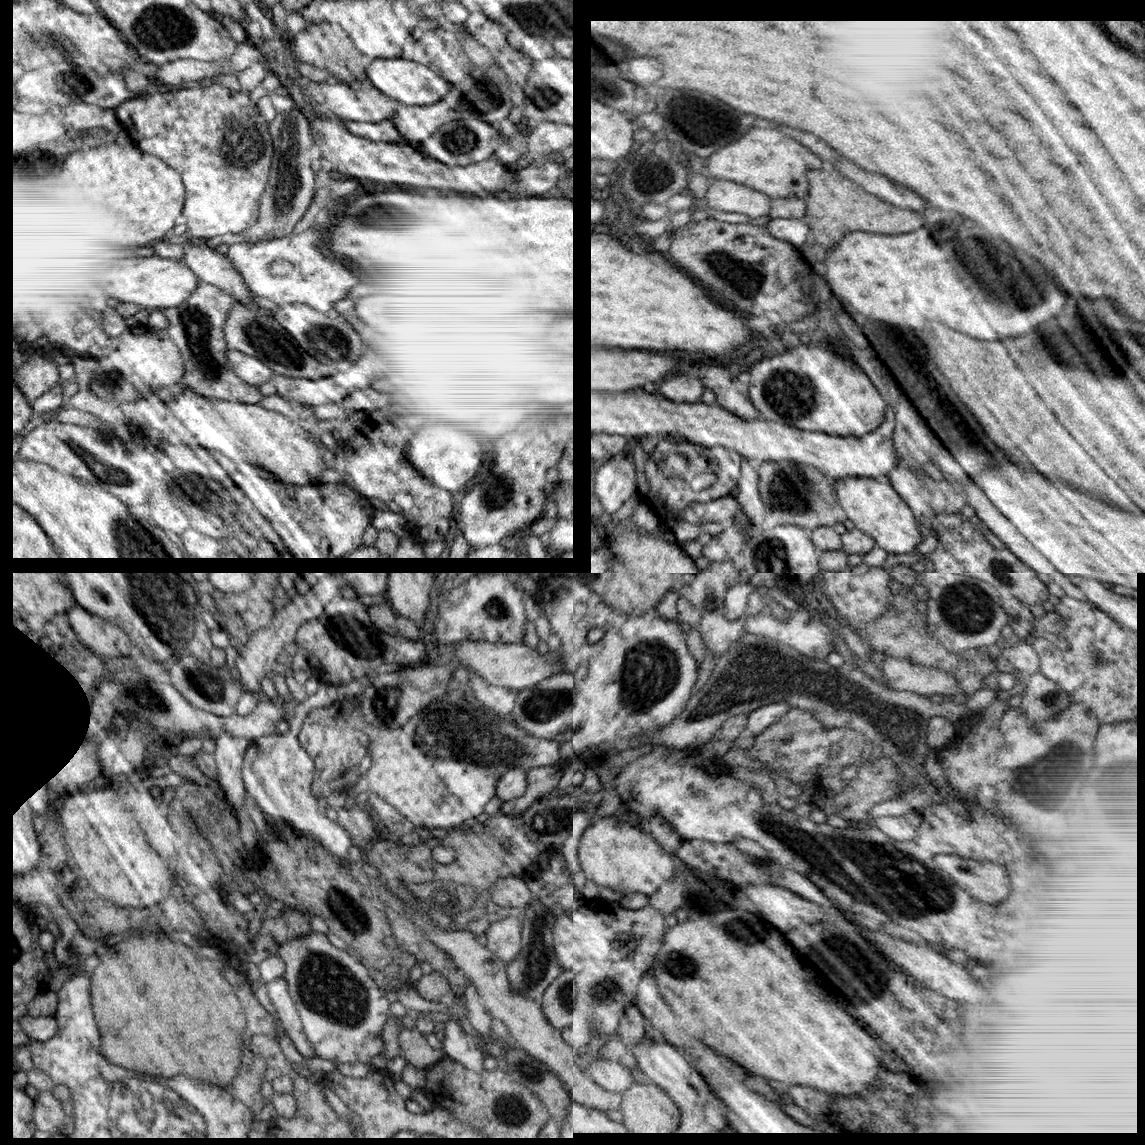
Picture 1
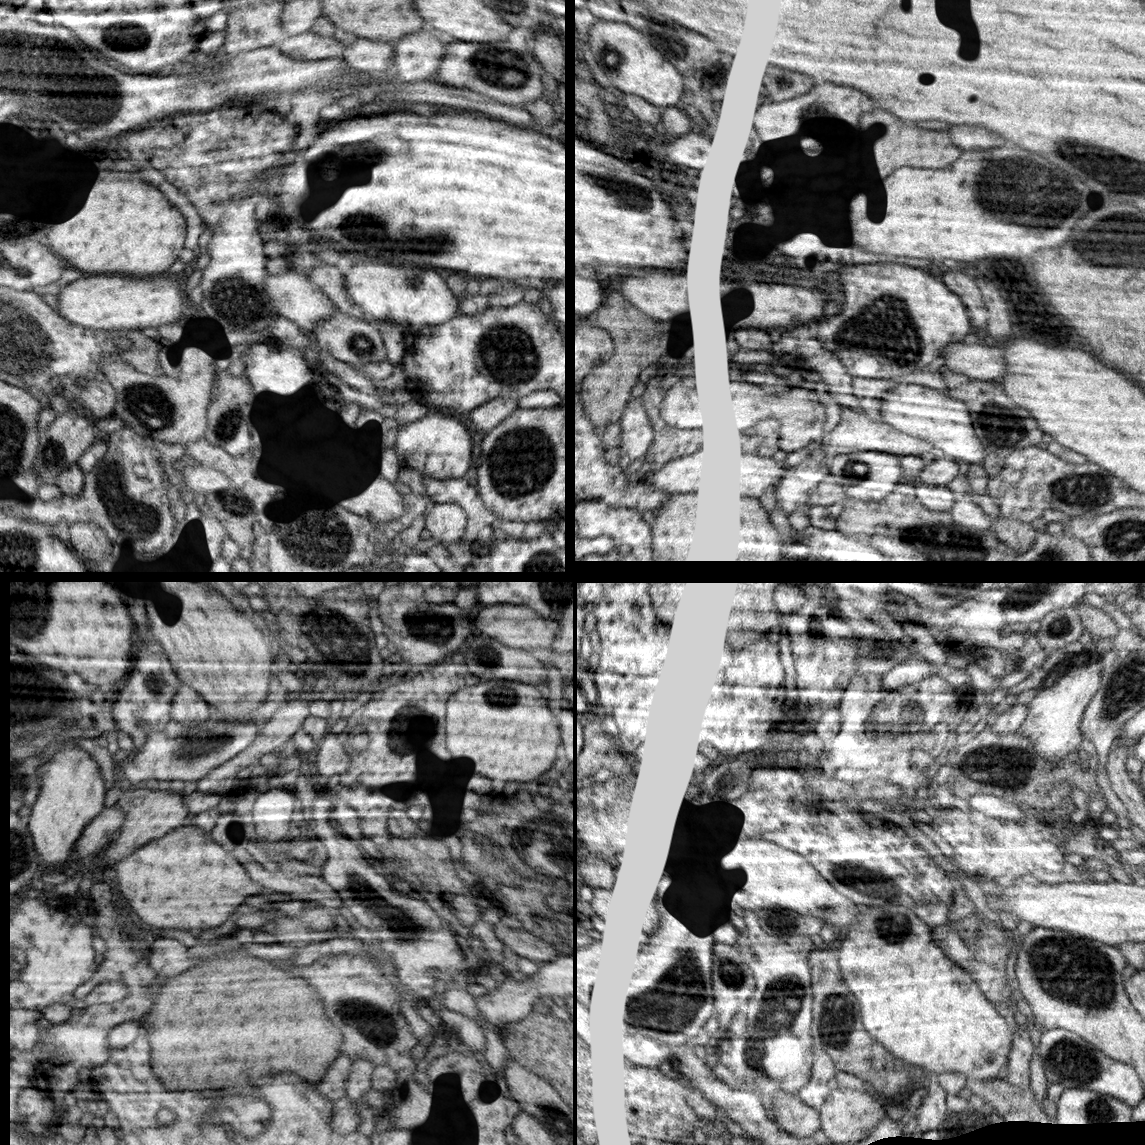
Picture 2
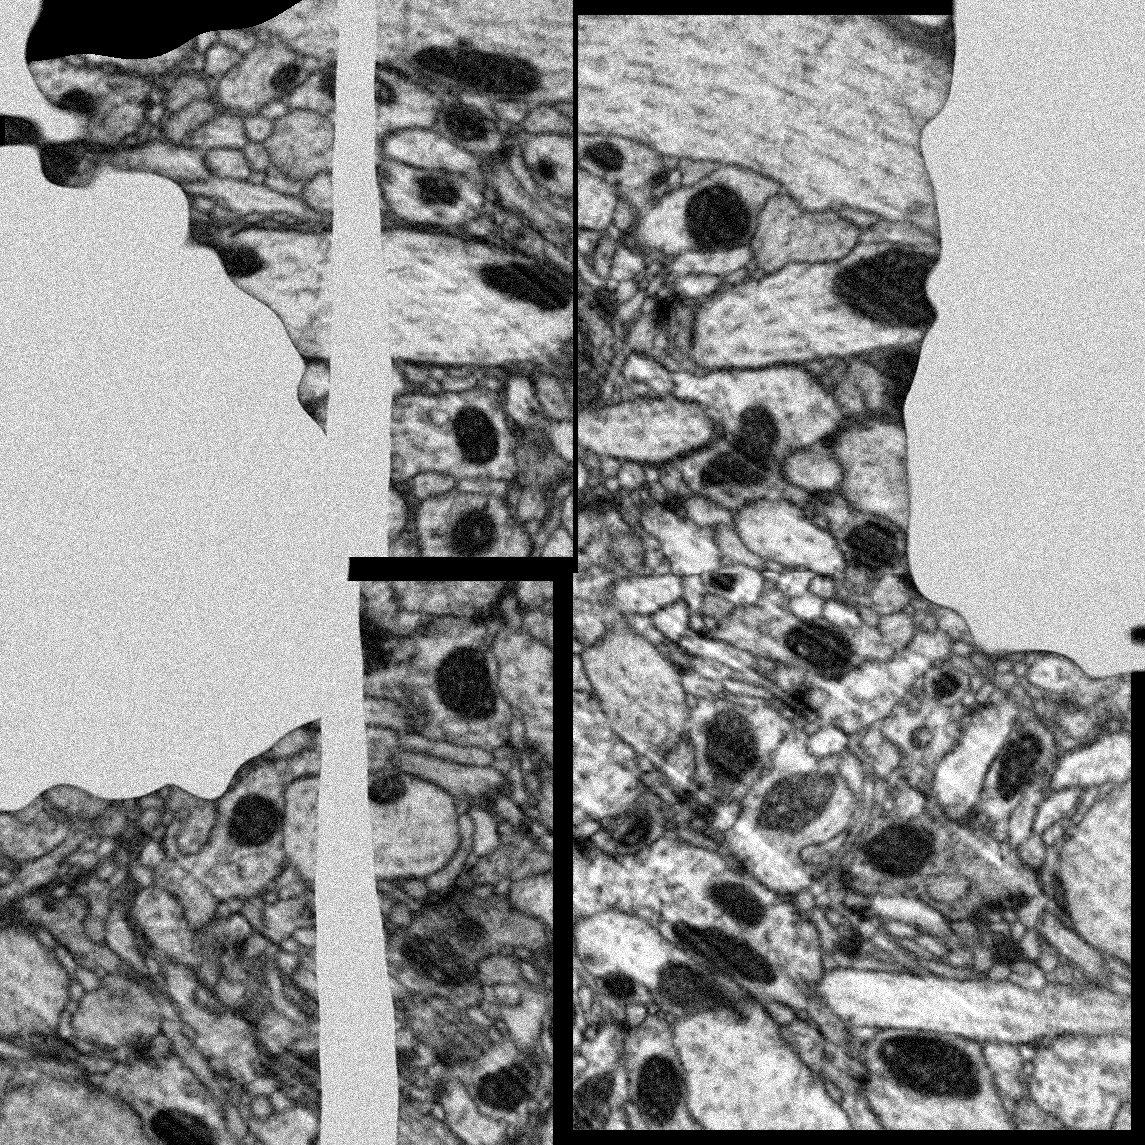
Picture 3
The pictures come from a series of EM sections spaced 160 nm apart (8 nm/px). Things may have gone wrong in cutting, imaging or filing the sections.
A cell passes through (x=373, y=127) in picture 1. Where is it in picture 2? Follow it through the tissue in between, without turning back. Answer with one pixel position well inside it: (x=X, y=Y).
(x=369, y=56)

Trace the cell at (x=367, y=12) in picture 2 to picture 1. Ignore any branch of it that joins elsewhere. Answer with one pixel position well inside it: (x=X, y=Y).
(x=327, y=47)

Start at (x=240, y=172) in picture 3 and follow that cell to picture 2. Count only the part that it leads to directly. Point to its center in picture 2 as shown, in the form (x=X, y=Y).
(x=305, y=46)

